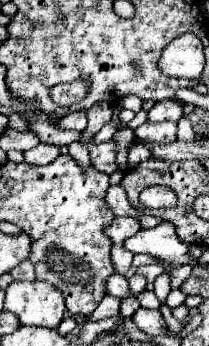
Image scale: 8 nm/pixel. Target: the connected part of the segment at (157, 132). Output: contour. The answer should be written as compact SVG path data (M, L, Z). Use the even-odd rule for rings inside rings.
M162 122L162 124L142 124L134 130L138 140L146 144L170 144L176 140L176 122Z

